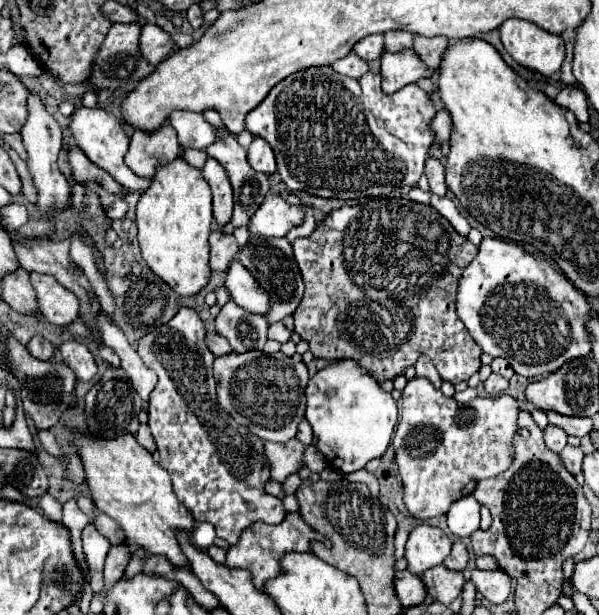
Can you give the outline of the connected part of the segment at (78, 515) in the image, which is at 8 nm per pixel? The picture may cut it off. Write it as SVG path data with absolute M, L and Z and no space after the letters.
M67 500L63 504L63 520L61 520L65 526L69 526L71 530L71 540L73 540L73 552L77 552L77 562L81 564L81 568L85 566L85 560L83 560L83 552L81 552L81 530L89 524L89 518L79 510L77 506L77 500Z

